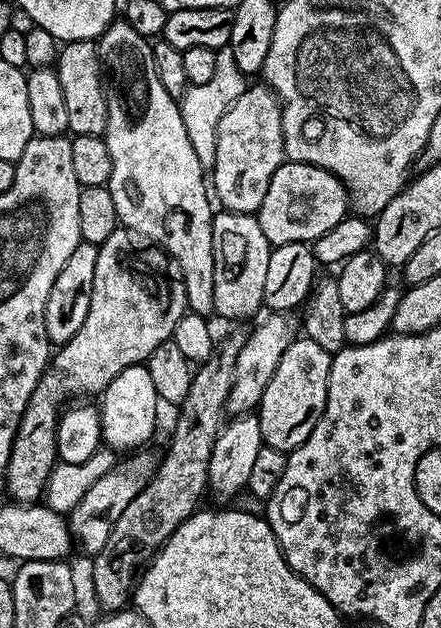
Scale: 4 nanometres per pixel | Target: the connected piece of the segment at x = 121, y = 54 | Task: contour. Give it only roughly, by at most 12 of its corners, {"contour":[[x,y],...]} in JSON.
{"contour":[[98,38],[119,221],[214,315],[209,182],[154,45]]}

